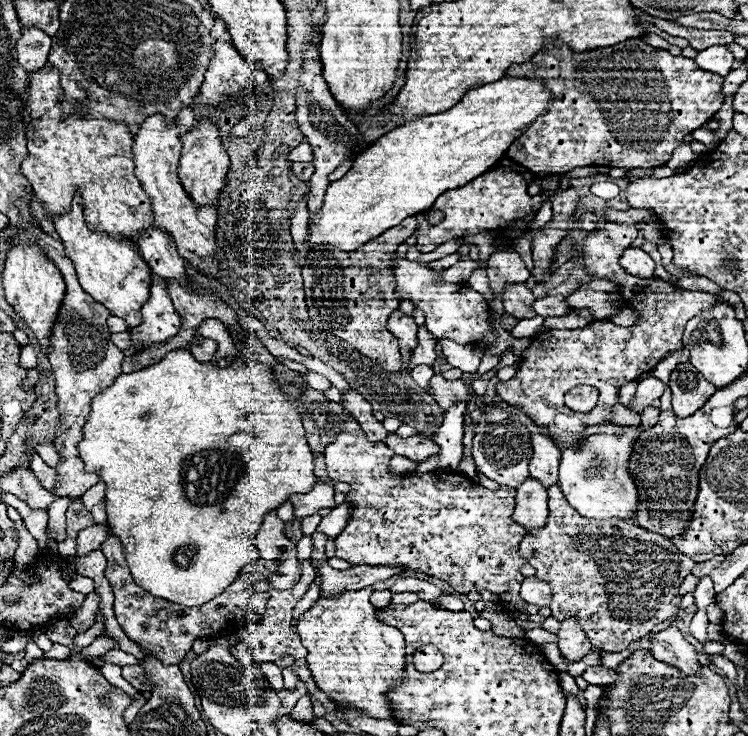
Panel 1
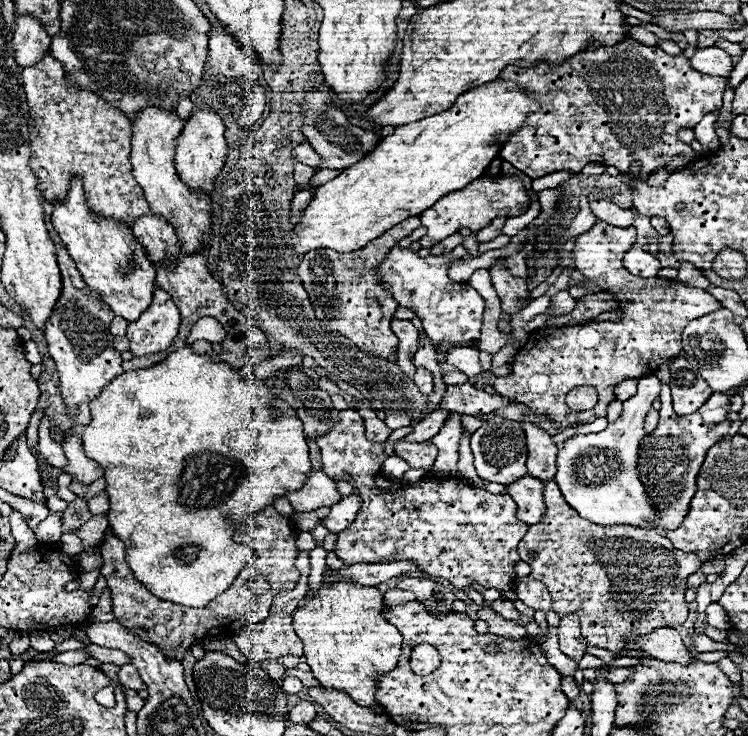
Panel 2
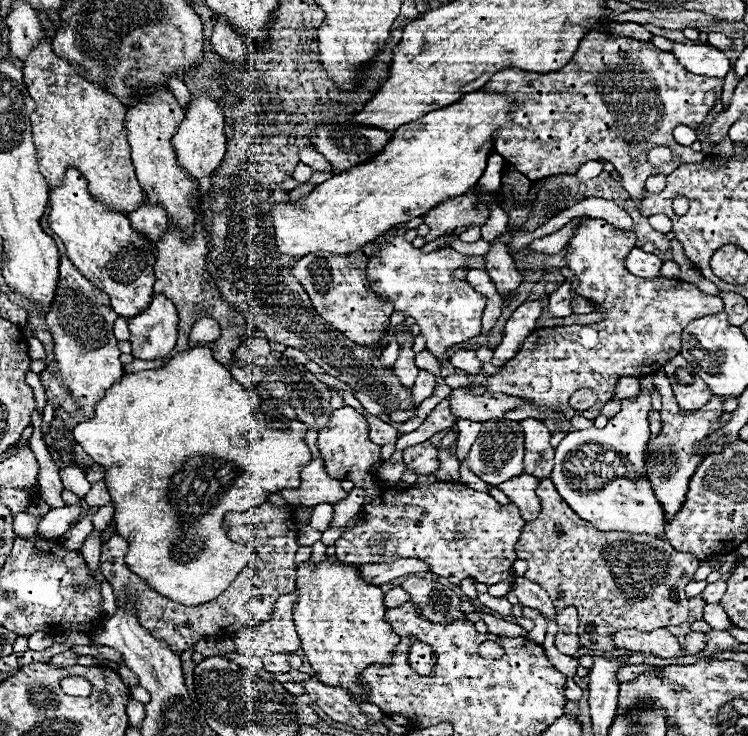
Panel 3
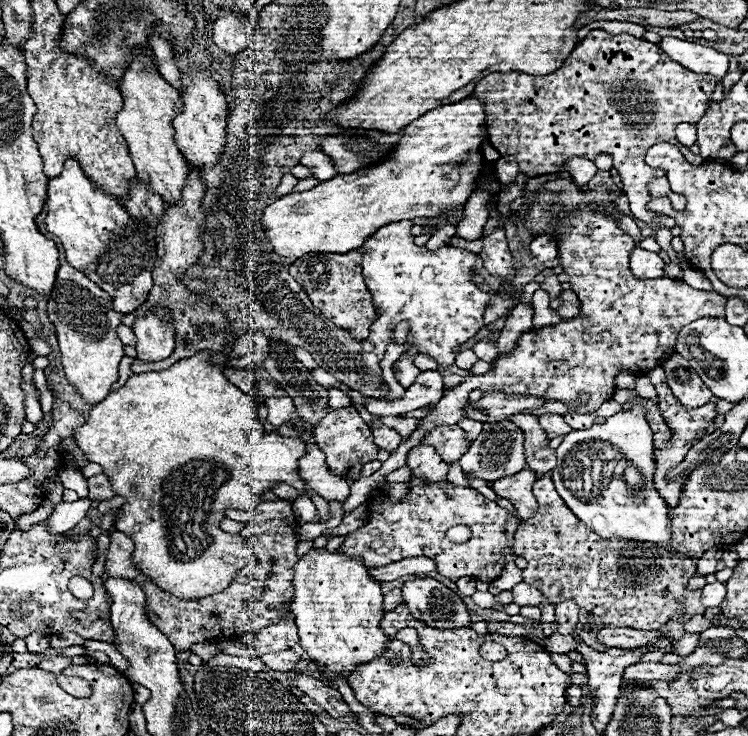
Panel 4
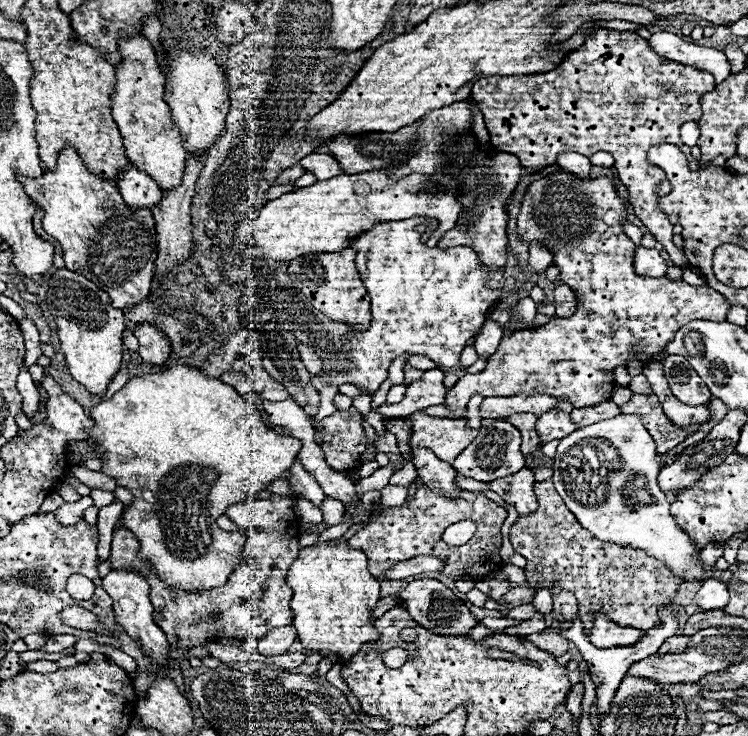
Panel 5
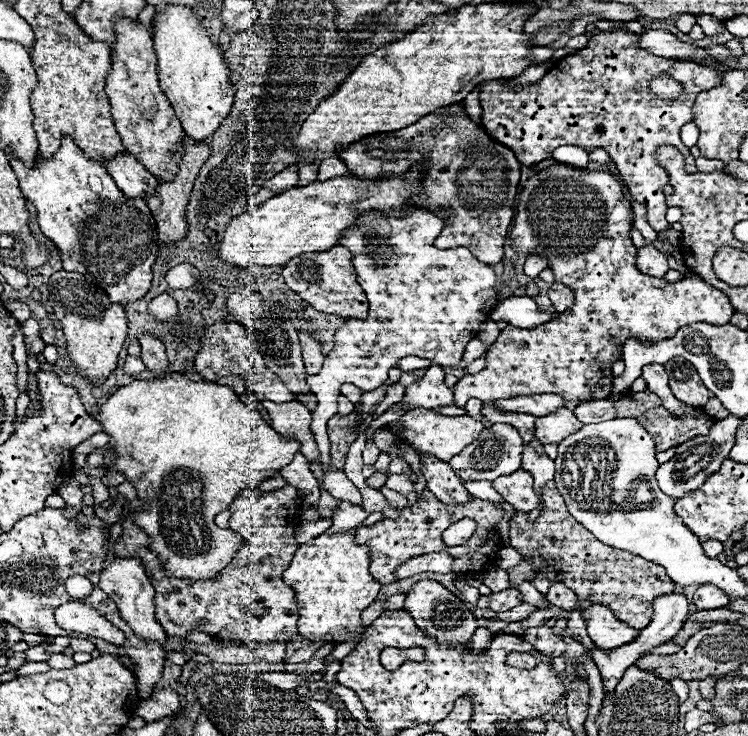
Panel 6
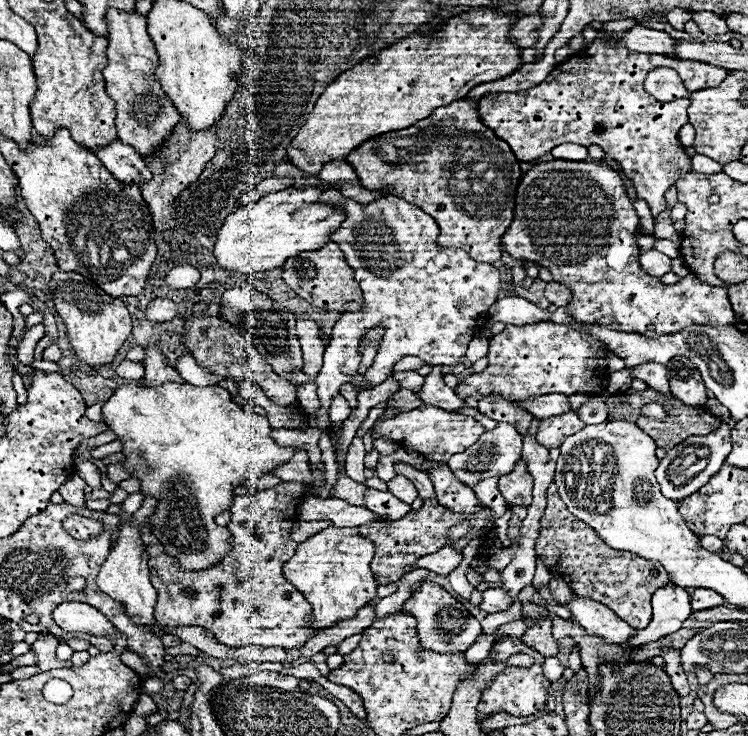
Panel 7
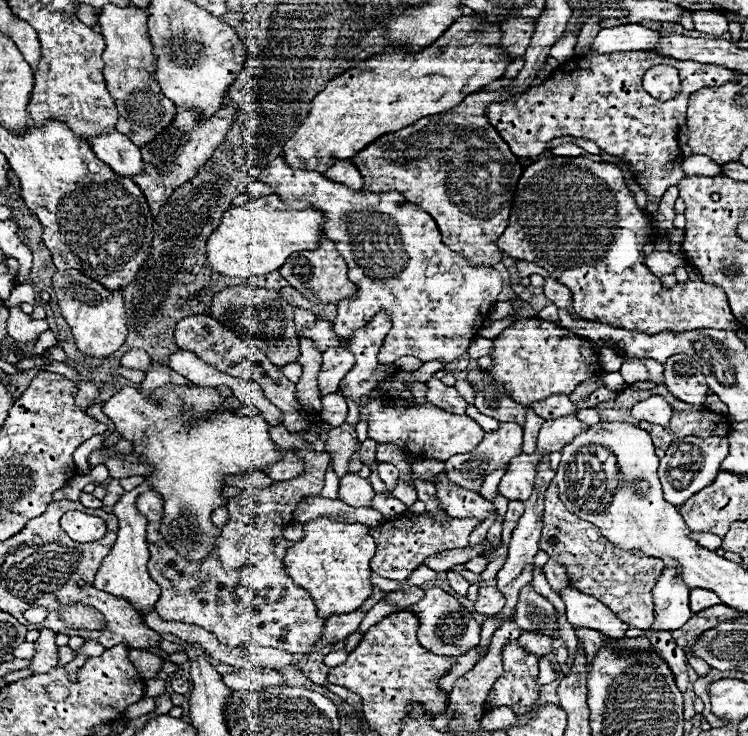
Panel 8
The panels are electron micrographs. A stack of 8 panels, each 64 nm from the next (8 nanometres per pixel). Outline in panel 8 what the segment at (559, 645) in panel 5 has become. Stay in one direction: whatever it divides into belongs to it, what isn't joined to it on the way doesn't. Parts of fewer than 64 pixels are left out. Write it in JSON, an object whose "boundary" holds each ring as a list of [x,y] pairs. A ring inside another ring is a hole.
{"boundary":[[[522,632],[518,638],[520,646],[536,656],[548,656],[554,652],[552,648],[552,638],[545,634],[536,634],[536,632]]]}

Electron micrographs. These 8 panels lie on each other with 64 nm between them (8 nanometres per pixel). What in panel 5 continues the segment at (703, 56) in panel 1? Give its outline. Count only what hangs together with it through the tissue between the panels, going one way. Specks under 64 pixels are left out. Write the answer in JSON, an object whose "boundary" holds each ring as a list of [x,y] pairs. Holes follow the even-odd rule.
{"boundary":[[[670,32],[652,34],[648,40],[650,46],[664,58],[672,62],[680,62],[684,66],[692,66],[696,70],[706,70],[716,78],[716,84],[722,84],[730,74],[730,62],[724,52],[698,46],[692,42],[684,42],[680,36]]]}

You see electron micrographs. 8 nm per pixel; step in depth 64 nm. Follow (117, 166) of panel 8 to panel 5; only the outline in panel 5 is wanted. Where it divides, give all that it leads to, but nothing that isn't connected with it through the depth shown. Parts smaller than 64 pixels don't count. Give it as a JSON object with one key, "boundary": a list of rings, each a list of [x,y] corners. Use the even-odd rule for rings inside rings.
{"boundary":[[[130,166],[118,176],[118,190],[126,202],[128,208],[156,208],[162,200],[162,190],[148,178],[144,172],[140,172],[136,166]]]}

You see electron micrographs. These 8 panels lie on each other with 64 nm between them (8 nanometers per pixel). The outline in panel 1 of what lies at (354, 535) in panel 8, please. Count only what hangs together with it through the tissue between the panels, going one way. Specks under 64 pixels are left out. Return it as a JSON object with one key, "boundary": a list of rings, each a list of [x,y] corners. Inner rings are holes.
{"boundary":[[[362,588],[354,592],[344,592],[338,598],[318,598],[316,604],[298,620],[296,634],[302,640],[302,646],[308,648],[308,668],[312,672],[312,678],[316,680],[318,688],[336,704],[342,708],[358,708],[360,716],[370,718],[394,718],[390,700],[384,696],[386,692],[392,692],[396,686],[400,686],[406,678],[404,666],[406,666],[406,652],[404,652],[404,636],[382,622],[376,620],[376,608],[370,604],[372,588]]]}

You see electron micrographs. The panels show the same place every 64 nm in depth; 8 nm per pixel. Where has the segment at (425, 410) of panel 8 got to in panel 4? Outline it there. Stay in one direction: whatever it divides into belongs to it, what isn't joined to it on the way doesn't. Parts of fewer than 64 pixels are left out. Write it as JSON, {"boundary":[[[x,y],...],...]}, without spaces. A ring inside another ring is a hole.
{"boundary":[[[458,424],[452,426],[436,426],[424,440],[422,444],[430,444],[436,448],[436,452],[442,456],[444,462],[454,462],[458,460],[464,450],[470,446],[464,440],[464,432],[458,428]]]}

